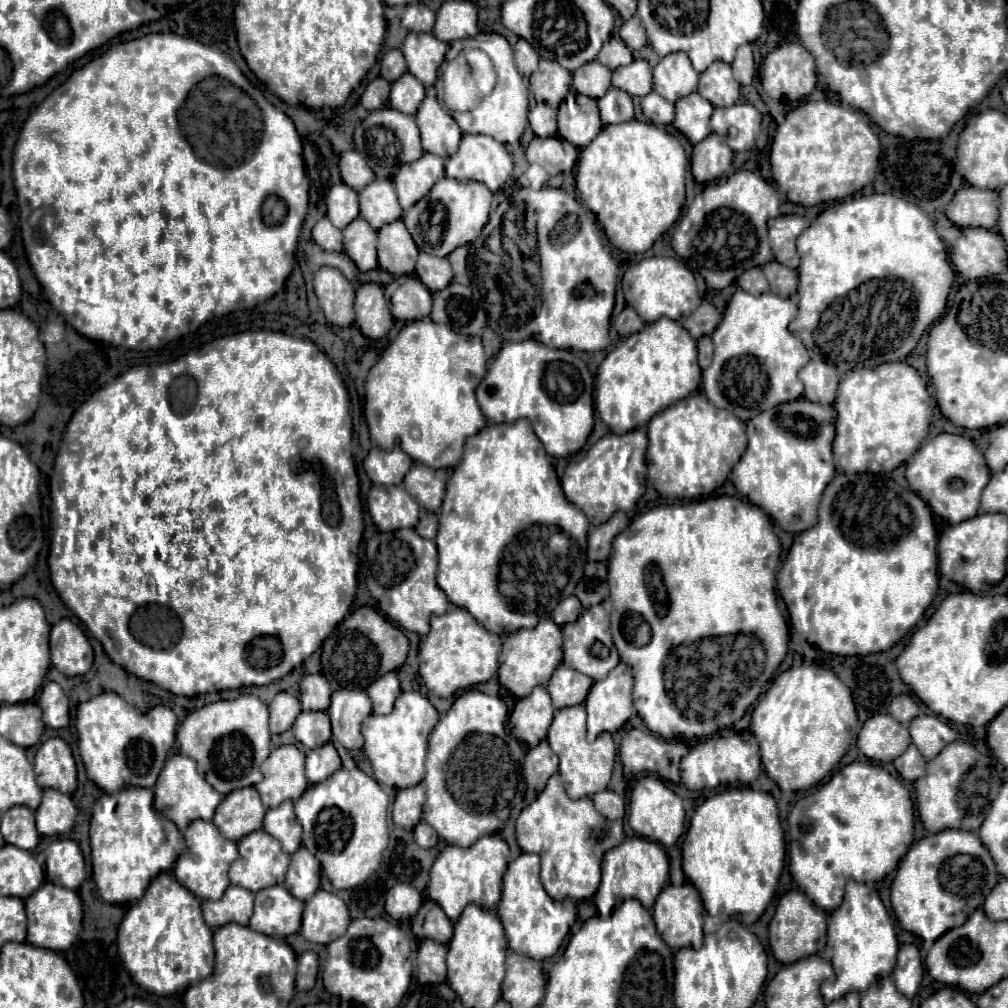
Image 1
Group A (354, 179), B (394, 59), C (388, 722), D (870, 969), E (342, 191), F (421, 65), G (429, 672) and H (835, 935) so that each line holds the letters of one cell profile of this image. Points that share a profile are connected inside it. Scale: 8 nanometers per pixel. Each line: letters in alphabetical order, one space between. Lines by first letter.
A
B
C
D H
E
F
G

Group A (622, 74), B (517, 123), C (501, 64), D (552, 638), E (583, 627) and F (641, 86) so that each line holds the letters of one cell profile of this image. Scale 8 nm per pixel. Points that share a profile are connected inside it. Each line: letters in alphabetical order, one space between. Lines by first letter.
A F
B C
D
E

